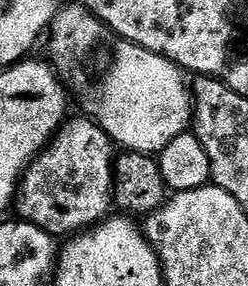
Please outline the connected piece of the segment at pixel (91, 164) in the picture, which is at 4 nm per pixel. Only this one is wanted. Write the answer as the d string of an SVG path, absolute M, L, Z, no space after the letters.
M67 118L58 128L58 134L51 139L39 155L34 156L18 184L16 211L19 220L36 225L55 237L73 237L81 232L97 227L111 214L114 207L114 161L116 144L104 133L104 129L93 118Z

